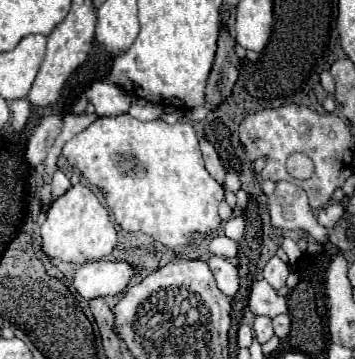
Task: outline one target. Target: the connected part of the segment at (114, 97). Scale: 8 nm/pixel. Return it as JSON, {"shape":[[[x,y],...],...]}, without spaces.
{"shape":[[[105,79],[95,81],[89,87],[89,91],[85,91],[85,95],[95,105],[95,113],[99,117],[103,117],[103,115],[113,117],[113,115],[127,113],[129,105],[131,105],[131,95],[127,95],[121,87],[107,83]]]}

